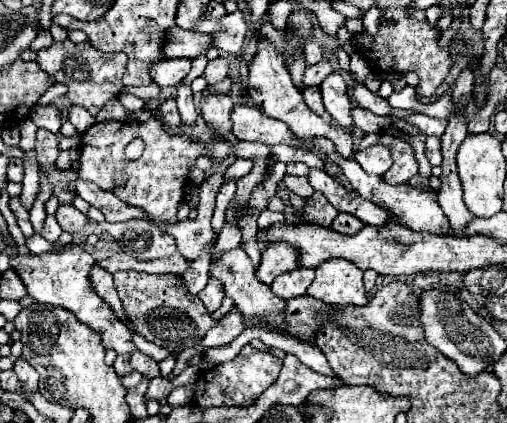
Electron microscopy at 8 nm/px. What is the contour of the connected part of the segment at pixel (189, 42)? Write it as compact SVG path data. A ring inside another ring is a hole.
M174 26L170 28L170 36L166 36L166 58L196 58L212 46L214 44L210 34L182 30Z

